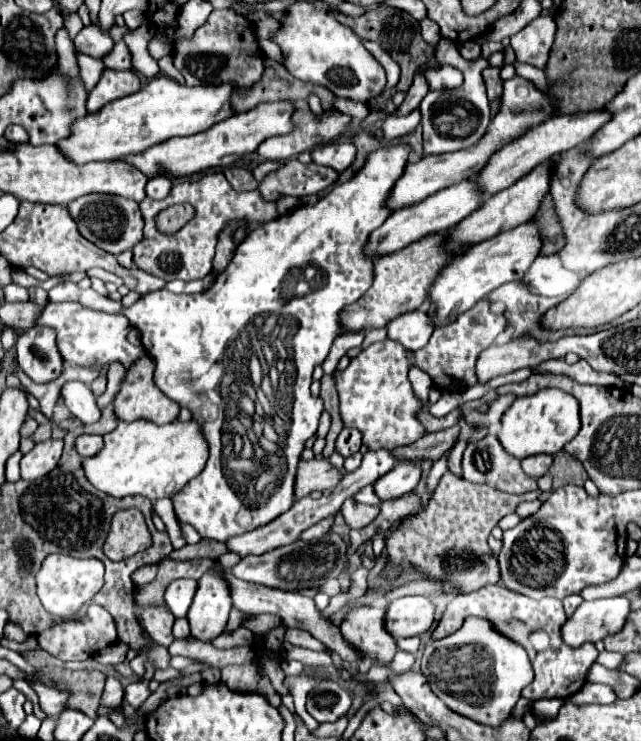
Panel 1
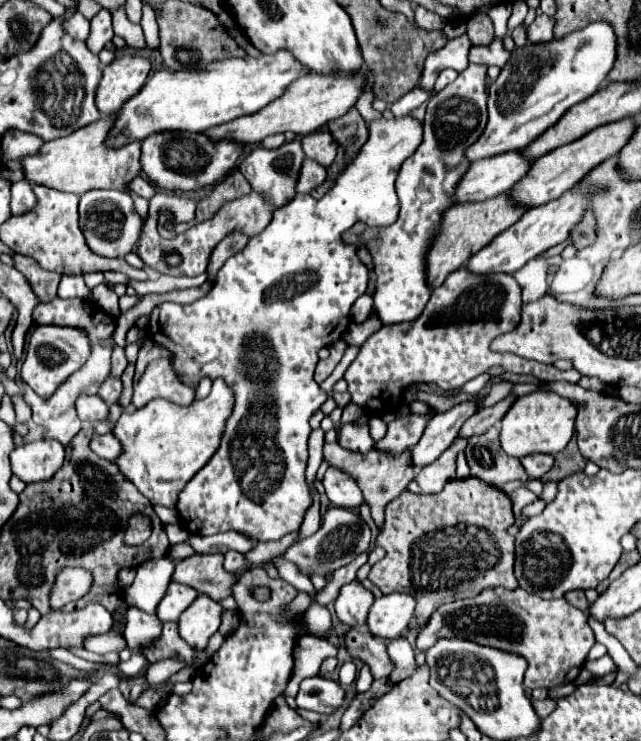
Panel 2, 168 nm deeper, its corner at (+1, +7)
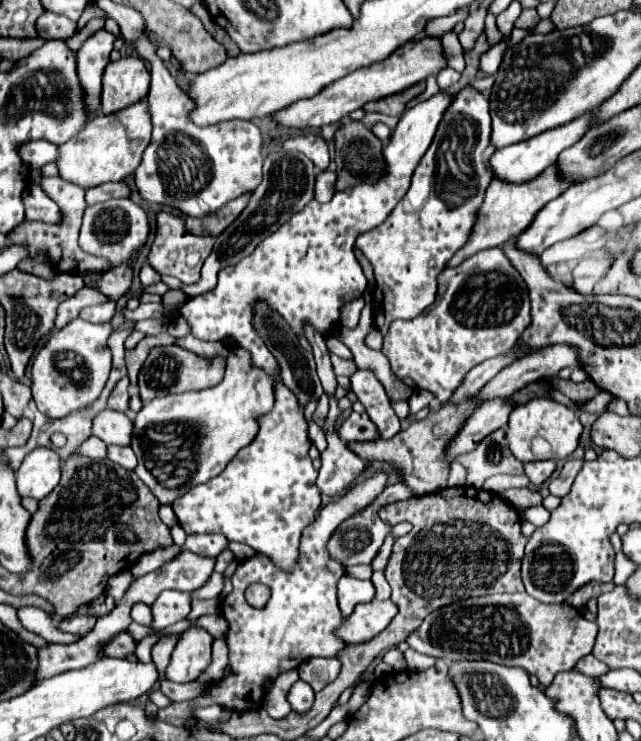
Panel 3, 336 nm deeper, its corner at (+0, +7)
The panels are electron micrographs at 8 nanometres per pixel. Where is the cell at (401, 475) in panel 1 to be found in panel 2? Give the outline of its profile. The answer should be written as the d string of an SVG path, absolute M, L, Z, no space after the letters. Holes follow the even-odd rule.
M467 401L455 405L445 413L437 413L427 423L419 443L411 447L409 465L419 469L425 467L427 463L433 463L455 441L461 423L465 423L465 419L469 419L475 411L477 411L477 401Z

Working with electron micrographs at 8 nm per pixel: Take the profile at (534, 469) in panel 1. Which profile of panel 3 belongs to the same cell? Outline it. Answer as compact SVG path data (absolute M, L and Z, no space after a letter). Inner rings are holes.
M534 461L526 463L526 477L530 479L530 487L540 487L556 469L554 461Z

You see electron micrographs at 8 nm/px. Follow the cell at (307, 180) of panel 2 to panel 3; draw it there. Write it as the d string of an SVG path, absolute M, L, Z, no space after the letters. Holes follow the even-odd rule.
M322 171L316 179L316 201L328 203L336 191L334 185L336 185L336 173L334 171Z

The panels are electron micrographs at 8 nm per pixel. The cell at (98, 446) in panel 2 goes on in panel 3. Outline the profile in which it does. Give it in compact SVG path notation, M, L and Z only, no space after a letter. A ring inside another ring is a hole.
M108 447L108 459L128 471L136 467L136 455L130 447Z

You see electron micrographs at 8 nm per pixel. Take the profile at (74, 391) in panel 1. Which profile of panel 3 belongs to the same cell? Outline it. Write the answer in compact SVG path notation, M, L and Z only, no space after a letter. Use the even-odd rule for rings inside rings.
M106 409L96 415L92 431L96 437L100 437L106 445L130 445L132 441L132 429L134 421L130 415Z

